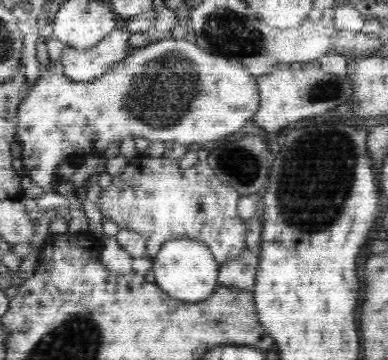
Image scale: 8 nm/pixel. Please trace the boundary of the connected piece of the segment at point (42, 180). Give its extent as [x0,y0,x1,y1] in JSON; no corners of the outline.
[16,37,260,194]

